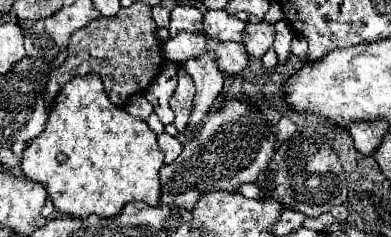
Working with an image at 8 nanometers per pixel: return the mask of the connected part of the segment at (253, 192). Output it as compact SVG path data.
M246 183L246 185L240 185L238 187L238 193L242 193L244 197L252 197L252 199L260 199L264 195L268 195L266 191L262 191L256 183Z

